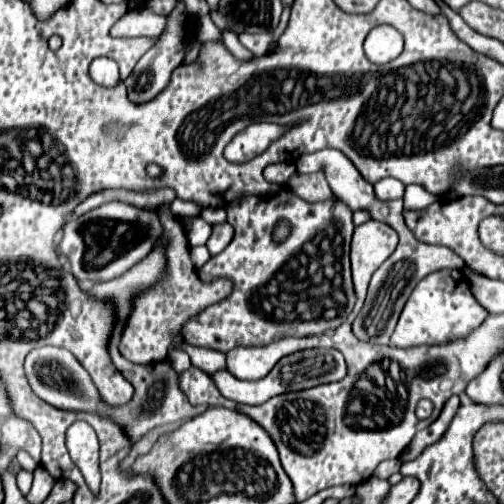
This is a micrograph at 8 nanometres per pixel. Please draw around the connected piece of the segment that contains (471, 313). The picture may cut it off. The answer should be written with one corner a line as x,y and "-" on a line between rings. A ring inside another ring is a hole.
435,271
421,279
413,289
399,323
391,335
393,347
419,347
419,345
445,345
467,337
471,329
477,329
485,317
487,309
469,291
469,281
457,277
457,271

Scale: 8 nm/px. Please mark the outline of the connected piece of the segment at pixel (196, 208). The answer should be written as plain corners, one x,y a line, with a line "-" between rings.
175,199
173,203
171,203
171,213
173,215
187,215
187,216
199,216
203,211
202,206
191,202
191,201
179,201
179,199

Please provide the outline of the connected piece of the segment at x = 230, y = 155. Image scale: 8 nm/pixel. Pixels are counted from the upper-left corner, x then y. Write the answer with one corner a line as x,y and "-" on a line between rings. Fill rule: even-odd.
255,123
249,125
245,131
237,133
233,141
225,147
225,159
231,163
247,163
249,159
255,159
259,153
271,145
271,141
277,141
283,137
285,125
275,123

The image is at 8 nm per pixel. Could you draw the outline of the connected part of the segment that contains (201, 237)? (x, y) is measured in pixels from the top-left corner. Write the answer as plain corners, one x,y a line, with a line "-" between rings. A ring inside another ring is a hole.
195,219
193,225
191,225
189,243
191,243
191,245
205,245
209,237
211,237
211,225
205,223
203,219

